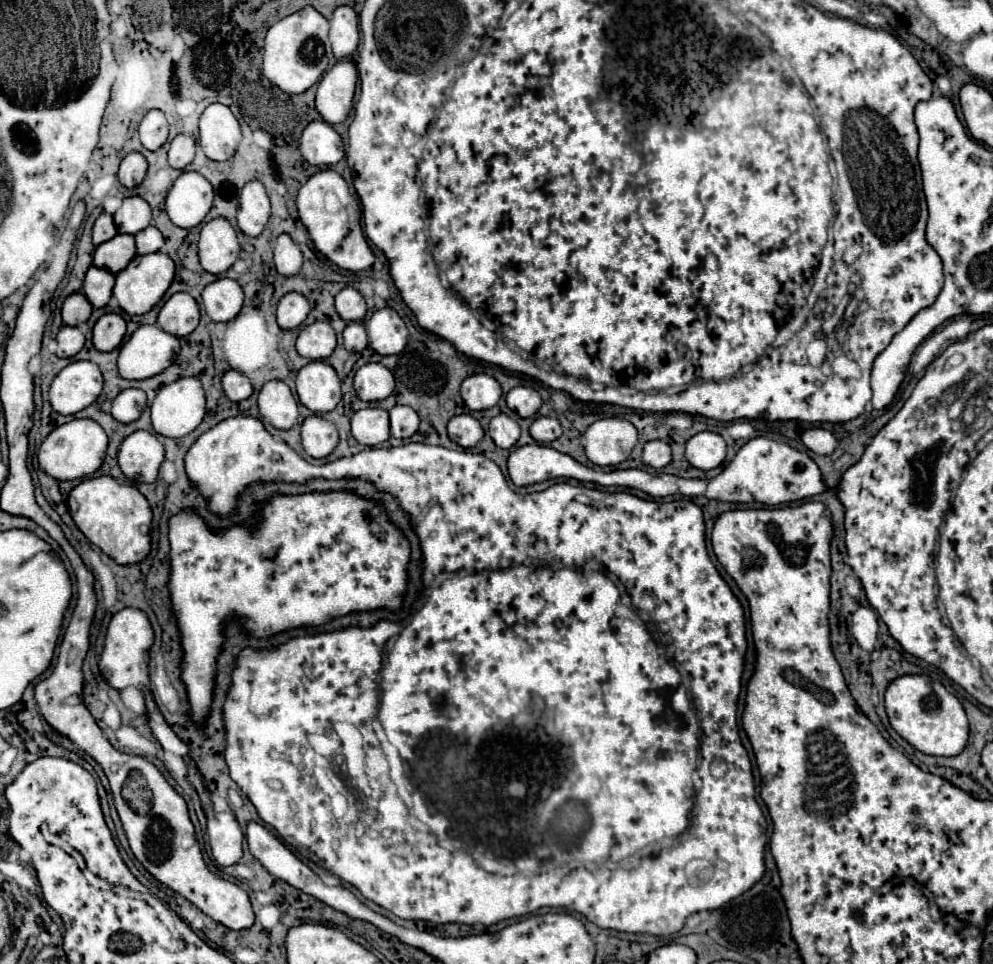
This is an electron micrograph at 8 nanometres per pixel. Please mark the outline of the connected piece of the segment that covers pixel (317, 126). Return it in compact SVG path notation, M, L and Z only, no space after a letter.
M313 120L305 126L299 148L311 166L333 166L345 156L341 136L323 120Z

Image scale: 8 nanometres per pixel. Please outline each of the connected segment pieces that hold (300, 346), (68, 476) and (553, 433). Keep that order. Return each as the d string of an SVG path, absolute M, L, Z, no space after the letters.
M313 322L299 332L295 348L309 360L323 360L333 352L335 344L335 332L327 322Z
M75 418L67 424L57 426L41 444L39 448L39 466L43 472L57 480L75 480L93 474L105 456L107 450L107 434L105 430L89 418Z
M537 416L535 422L531 424L529 428L531 436L537 440L537 442L553 442L561 436L561 424L557 418L547 418L547 416Z

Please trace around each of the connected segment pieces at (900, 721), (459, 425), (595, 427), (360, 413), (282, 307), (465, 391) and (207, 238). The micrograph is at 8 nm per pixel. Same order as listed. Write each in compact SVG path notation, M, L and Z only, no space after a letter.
M921 674L899 676L885 690L885 708L893 730L923 754L955 756L967 744L969 724L965 710L941 682L931 682Z
M471 414L453 416L447 424L447 432L449 438L463 448L473 448L483 438L483 428L479 420L475 420Z
M601 418L587 428L583 440L585 454L593 464L615 466L631 454L637 442L637 430L629 420Z
M361 408L351 418L351 432L359 444L377 446L391 436L389 414L381 408Z
M289 292L279 300L277 308L277 322L283 330L297 328L309 314L309 302L299 292Z
M473 374L461 384L461 398L469 410L485 410L499 402L501 384L489 374Z
M213 218L201 228L199 260L211 274L221 274L233 266L239 256L239 242L227 218Z

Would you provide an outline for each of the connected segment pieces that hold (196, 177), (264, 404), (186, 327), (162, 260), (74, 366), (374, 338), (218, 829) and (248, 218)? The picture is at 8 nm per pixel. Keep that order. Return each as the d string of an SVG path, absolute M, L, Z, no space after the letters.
M183 172L167 192L165 210L179 228L193 228L203 222L213 204L213 186L197 172Z
M269 380L263 384L257 396L259 412L275 428L289 430L297 422L297 402L289 386L281 380Z
M177 292L161 308L157 326L177 338L189 336L199 324L199 308L191 294Z
M153 252L153 254L143 254L143 256L137 254L133 258L133 262L129 262L129 266L125 270L121 270L121 274L115 276L117 280L115 280L113 296L117 298L123 312L127 312L127 314L145 314L167 292L173 276L175 276L175 264L165 252Z
M81 360L67 364L49 388L49 402L59 414L77 414L99 396L103 376L97 364Z
M383 308L377 310L369 322L367 322L367 336L369 336L369 346L383 356L399 354L409 338L407 326L401 320L401 316L393 308Z
M205 802L207 816L207 836L211 852L221 866L233 866L243 856L243 832L233 816L233 812L213 812L213 808Z
M251 180L243 186L237 210L237 224L243 234L259 236L269 220L269 198L265 186L259 180Z

